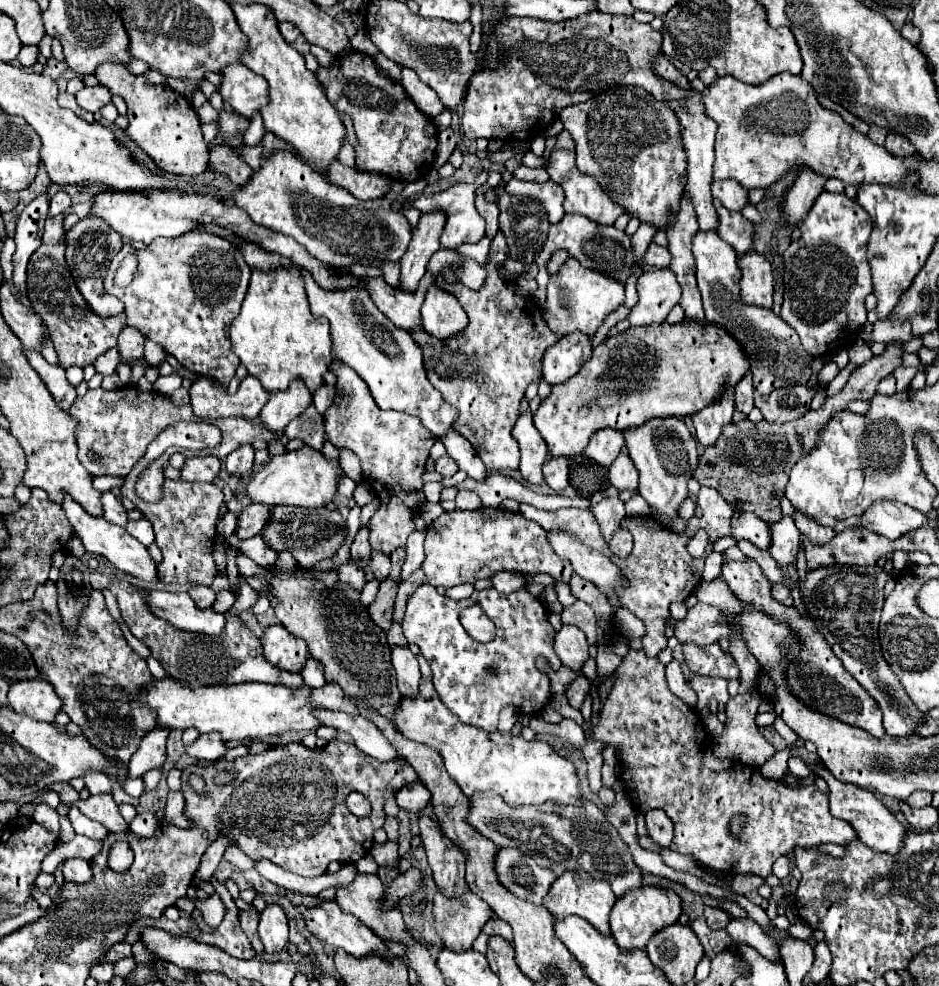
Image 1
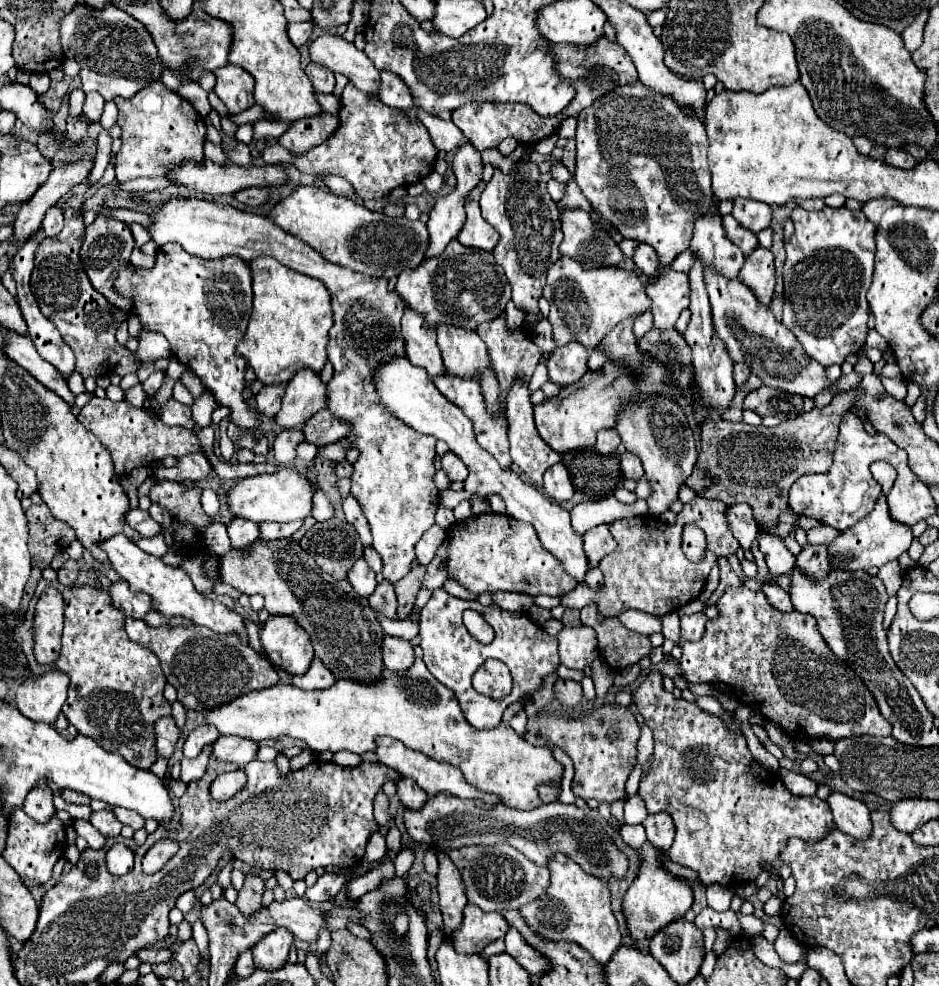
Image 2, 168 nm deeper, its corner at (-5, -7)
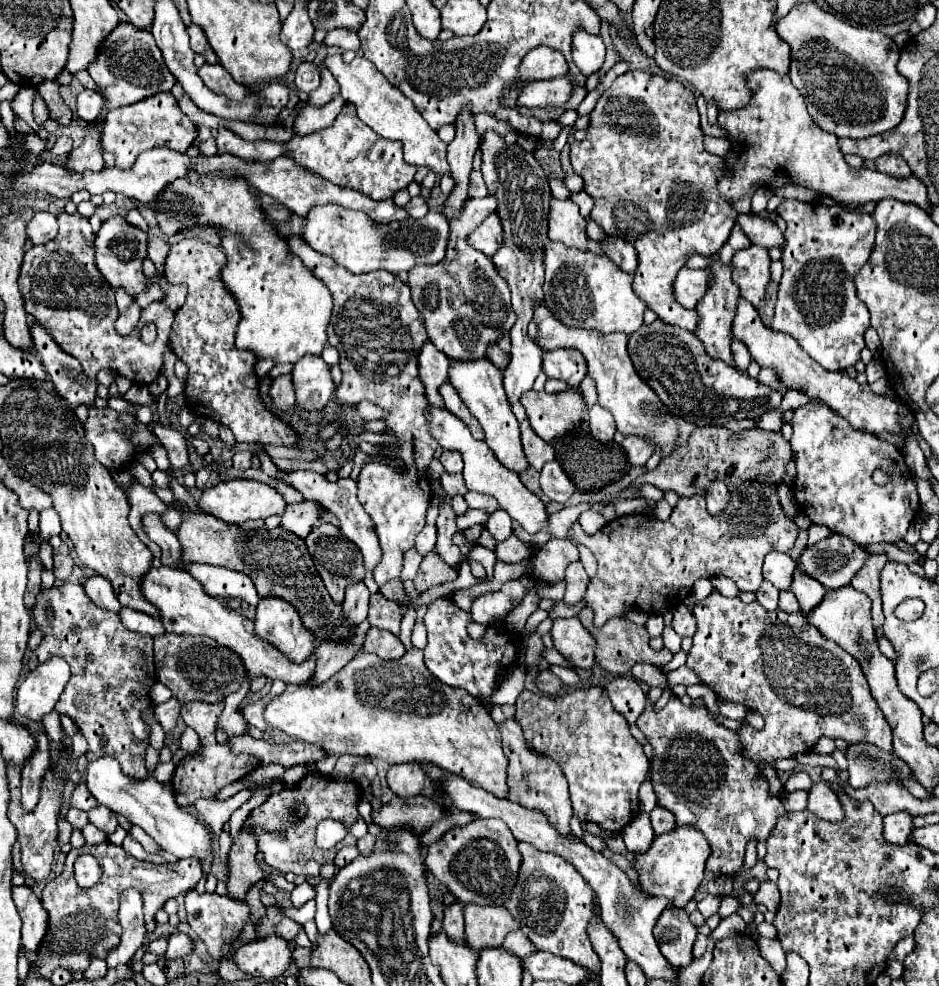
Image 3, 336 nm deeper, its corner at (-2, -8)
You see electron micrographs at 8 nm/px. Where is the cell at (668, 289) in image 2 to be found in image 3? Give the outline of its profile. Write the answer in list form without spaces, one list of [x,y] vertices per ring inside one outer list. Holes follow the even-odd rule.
[[[683,268],[679,270],[675,280],[675,298],[685,308],[695,308],[701,302],[703,294],[707,292],[707,286],[709,286],[707,270]]]

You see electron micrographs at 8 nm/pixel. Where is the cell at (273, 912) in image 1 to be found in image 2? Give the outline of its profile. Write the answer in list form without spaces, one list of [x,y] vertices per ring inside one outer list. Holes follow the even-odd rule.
[[[274,929],[266,937],[258,941],[258,945],[252,947],[254,965],[260,969],[280,969],[288,961],[288,951],[294,937],[292,933],[286,933],[286,929]]]

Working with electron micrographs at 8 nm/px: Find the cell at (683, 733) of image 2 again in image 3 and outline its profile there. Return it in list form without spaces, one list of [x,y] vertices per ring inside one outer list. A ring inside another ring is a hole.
[[[671,696],[667,706],[661,710],[653,710],[653,704],[647,702],[645,712],[637,718],[637,726],[653,746],[651,784],[657,794],[657,804],[675,814],[677,826],[689,824],[705,834],[711,844],[707,870],[715,874],[735,874],[743,864],[745,844],[751,838],[765,840],[771,834],[777,818],[785,814],[781,800],[769,796],[769,784],[759,782],[759,778],[751,778],[751,774],[755,774],[755,766],[741,756],[737,732],[719,726],[705,706],[691,710],[689,706],[683,706],[677,696]]]

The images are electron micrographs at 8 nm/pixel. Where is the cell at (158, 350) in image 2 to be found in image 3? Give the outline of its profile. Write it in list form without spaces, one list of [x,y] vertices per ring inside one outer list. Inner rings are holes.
[[[63,212],[57,216],[57,222],[59,234],[47,244],[29,248],[23,256],[19,290],[25,300],[25,310],[51,334],[63,352],[81,362],[83,372],[89,378],[95,378],[99,370],[109,368],[135,384],[151,384],[161,374],[163,352],[174,322],[174,312],[161,302],[153,302],[143,308],[135,332],[129,336],[119,336],[115,330],[119,312],[115,306],[113,288],[93,264],[95,236],[89,220],[81,214]],[[149,322],[157,324],[157,336],[153,344],[147,346],[139,340],[139,330]]]

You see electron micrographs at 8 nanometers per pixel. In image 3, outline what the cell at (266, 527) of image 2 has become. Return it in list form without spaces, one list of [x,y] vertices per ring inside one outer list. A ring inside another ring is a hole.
[[[303,500],[301,504],[289,504],[283,512],[281,526],[289,532],[297,534],[299,538],[305,538],[315,524],[323,518],[325,508],[317,500]]]

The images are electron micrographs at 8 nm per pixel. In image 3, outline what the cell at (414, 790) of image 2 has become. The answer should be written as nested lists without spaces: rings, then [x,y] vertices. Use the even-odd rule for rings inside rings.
[[[393,764],[387,772],[387,784],[397,796],[417,796],[425,790],[425,772],[421,764]]]

